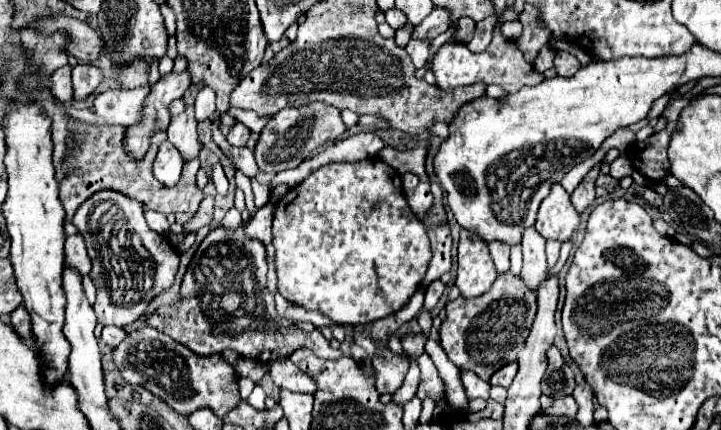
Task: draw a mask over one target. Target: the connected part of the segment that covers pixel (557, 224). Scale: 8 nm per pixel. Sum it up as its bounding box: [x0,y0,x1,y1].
[535,183,579,241]

